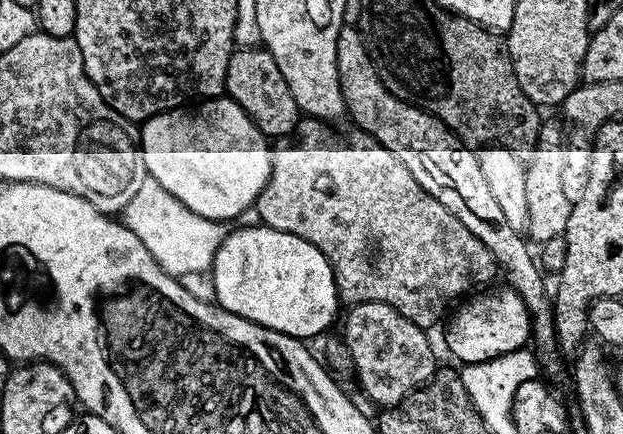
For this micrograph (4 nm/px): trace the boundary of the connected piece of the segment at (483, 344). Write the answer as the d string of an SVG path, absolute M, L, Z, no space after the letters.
M490 288L485 291L490 293L485 293L482 297L470 296L464 302L466 305L453 318L448 318L449 334L445 337L445 345L465 365L492 361L493 358L501 357L505 353L524 349L530 340L531 318L525 300L511 288L500 288Z

